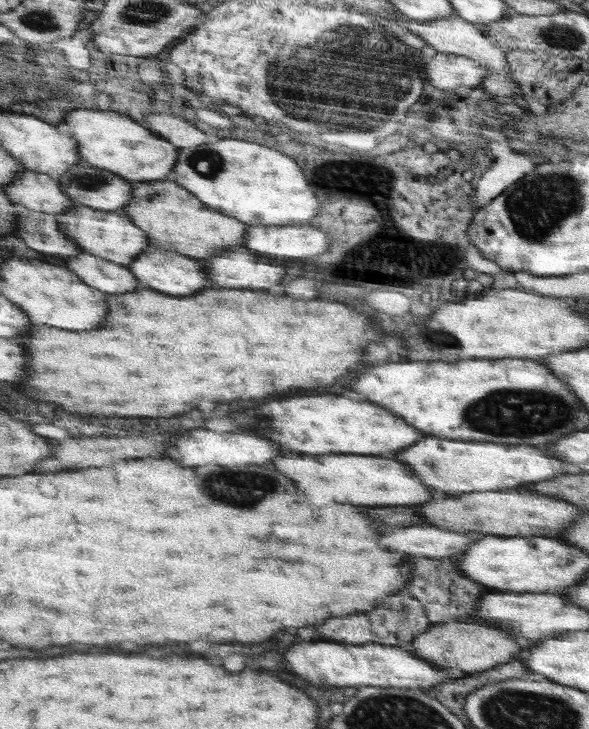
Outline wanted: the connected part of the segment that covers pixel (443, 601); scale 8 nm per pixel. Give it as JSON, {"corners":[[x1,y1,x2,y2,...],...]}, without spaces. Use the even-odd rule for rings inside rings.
{"corners":[[414,558,414,584,410,584,408,593,422,603,426,609,426,617,433,624,451,621,470,621,471,615,476,612,478,602,490,594,496,592,492,588,486,588,484,584,478,584,466,575,460,573,456,567,456,559,448,558]]}

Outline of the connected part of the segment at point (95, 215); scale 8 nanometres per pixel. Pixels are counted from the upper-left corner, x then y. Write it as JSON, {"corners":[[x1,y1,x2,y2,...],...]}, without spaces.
{"corners":[[80,204,66,214,58,215,63,232,82,245,84,252,89,252,99,258,129,266,138,260,139,254,146,246,151,246,150,237,145,230,139,228,130,215,124,211,103,211]]}

